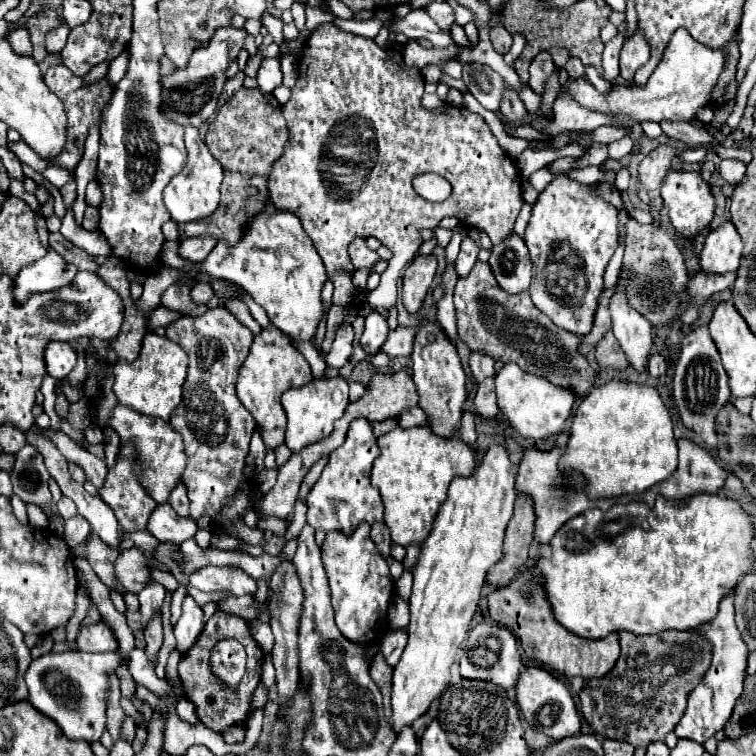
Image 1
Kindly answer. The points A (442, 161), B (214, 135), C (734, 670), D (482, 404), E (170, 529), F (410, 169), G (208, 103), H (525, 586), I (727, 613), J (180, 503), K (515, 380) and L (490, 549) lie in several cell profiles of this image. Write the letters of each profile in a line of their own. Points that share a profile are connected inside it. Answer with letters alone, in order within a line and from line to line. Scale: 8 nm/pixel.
A F
B
C I
D
E
G
H
J
K
L

